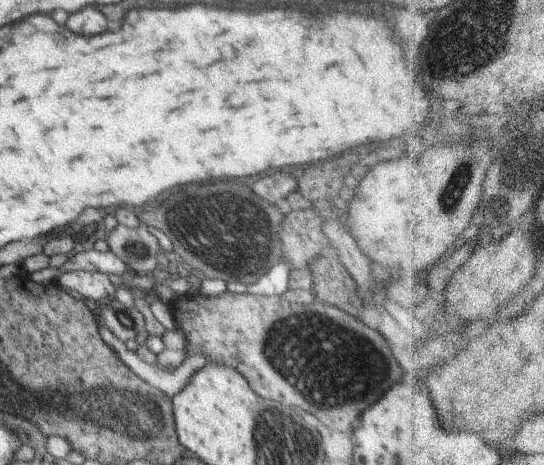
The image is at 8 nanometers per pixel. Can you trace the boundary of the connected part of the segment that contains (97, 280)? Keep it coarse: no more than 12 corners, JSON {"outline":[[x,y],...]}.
{"outline":[[69,271],[55,280],[63,289],[97,302],[114,297],[102,272]]}

